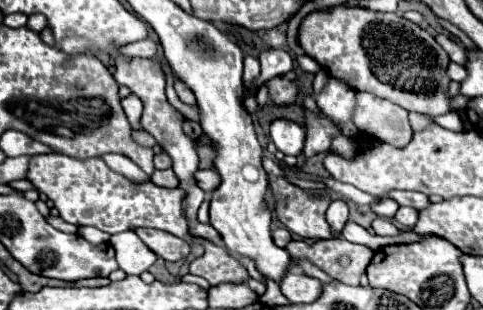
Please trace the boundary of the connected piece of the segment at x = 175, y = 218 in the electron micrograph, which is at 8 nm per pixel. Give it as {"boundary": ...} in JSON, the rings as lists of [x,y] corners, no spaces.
{"boundary":[[[35,155],[29,161],[27,179],[55,203],[55,209],[67,223],[79,227],[91,225],[111,235],[151,227],[191,241],[189,221],[183,213],[183,189],[165,189],[151,181],[129,181],[121,173],[109,169],[99,157],[79,161],[67,155]]]}

